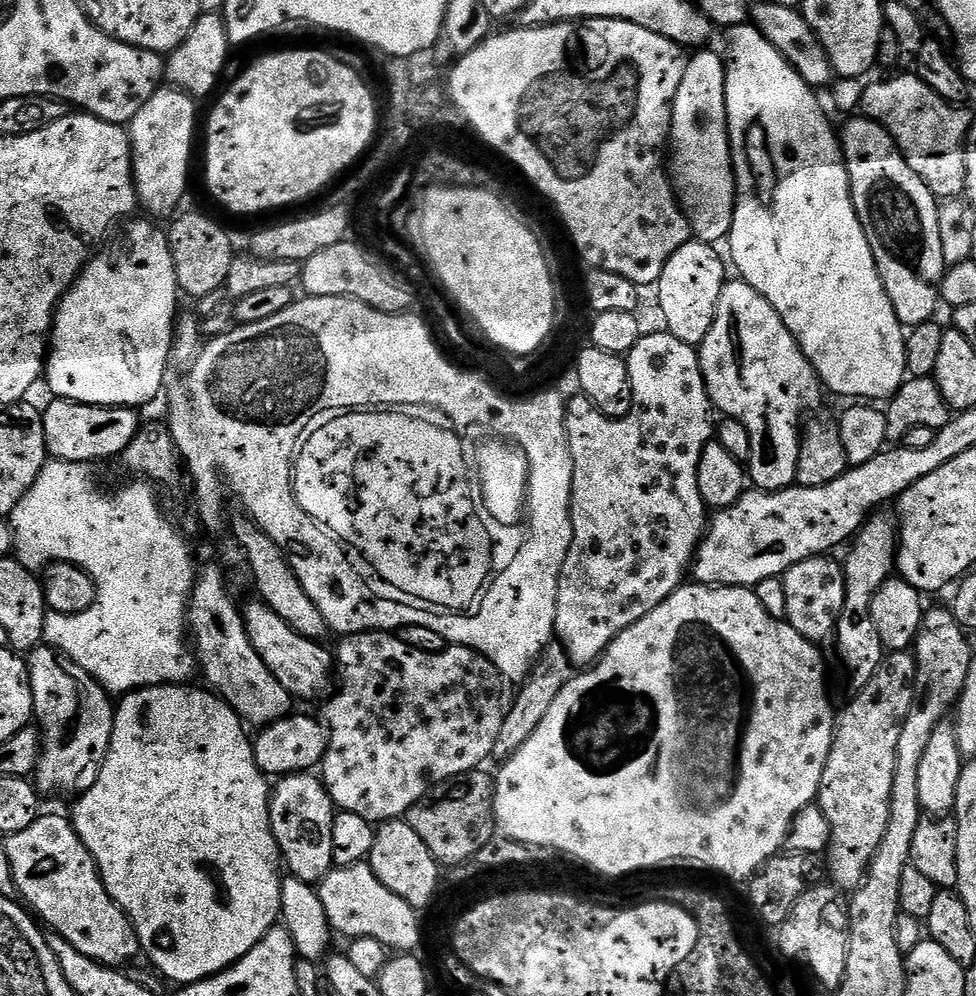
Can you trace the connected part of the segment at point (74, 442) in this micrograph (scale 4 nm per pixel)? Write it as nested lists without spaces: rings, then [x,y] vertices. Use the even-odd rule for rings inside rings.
[[[56,398],[53,404],[43,409],[44,437],[48,447],[49,457],[53,460],[65,460],[75,464],[92,464],[96,460],[108,460],[111,456],[123,457],[126,446],[134,442],[138,430],[142,426],[140,412],[135,408],[113,406],[103,402],[77,402],[67,398]]]

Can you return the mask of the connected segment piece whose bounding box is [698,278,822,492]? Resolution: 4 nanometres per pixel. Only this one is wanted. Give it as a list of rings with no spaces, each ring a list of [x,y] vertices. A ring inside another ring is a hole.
[[[729,279],[722,286],[722,294],[718,294],[714,322],[704,341],[698,345],[698,355],[713,409],[721,417],[737,420],[748,431],[750,454],[746,461],[747,479],[751,483],[753,480],[756,483],[753,485],[761,492],[780,492],[783,488],[793,487],[800,457],[800,415],[807,404],[819,398],[822,385],[799,342],[792,337],[782,318],[778,318],[774,306],[770,306],[765,296],[758,294],[758,290],[750,287],[745,280]]]

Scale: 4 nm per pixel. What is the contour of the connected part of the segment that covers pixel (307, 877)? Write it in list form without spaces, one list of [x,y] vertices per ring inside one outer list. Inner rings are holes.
[[[306,772],[289,774],[281,777],[273,785],[269,795],[268,819],[275,847],[278,852],[280,850],[289,869],[288,872],[300,881],[316,884],[323,880],[325,874],[330,872],[334,866],[333,824],[336,807],[325,790],[323,781],[319,777],[313,779],[310,776],[312,775]]]

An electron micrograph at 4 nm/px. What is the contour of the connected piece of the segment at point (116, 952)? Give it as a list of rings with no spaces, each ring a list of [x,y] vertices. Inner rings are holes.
[[[42,814],[33,824],[26,826],[26,830],[7,837],[6,847],[12,881],[16,884],[19,899],[45,925],[48,923],[47,927],[51,931],[57,932],[66,943],[74,946],[74,950],[82,950],[82,954],[86,954],[86,958],[97,960],[99,964],[107,964],[110,968],[125,966],[124,964],[130,963],[136,955],[138,957],[141,955],[142,949],[140,940],[136,936],[136,927],[129,920],[128,913],[123,912],[120,905],[106,890],[95,860],[88,852],[88,847],[80,840],[80,836],[72,827],[72,821],[67,815]]]

